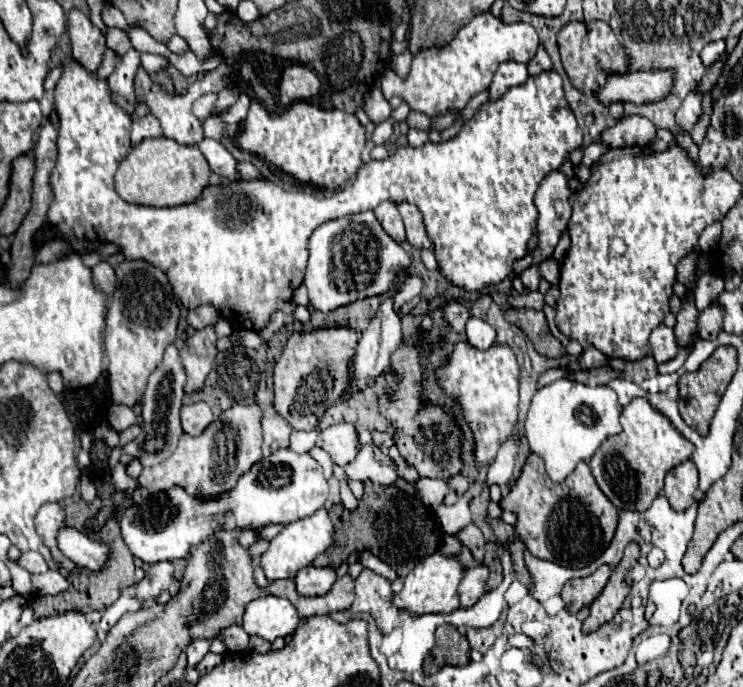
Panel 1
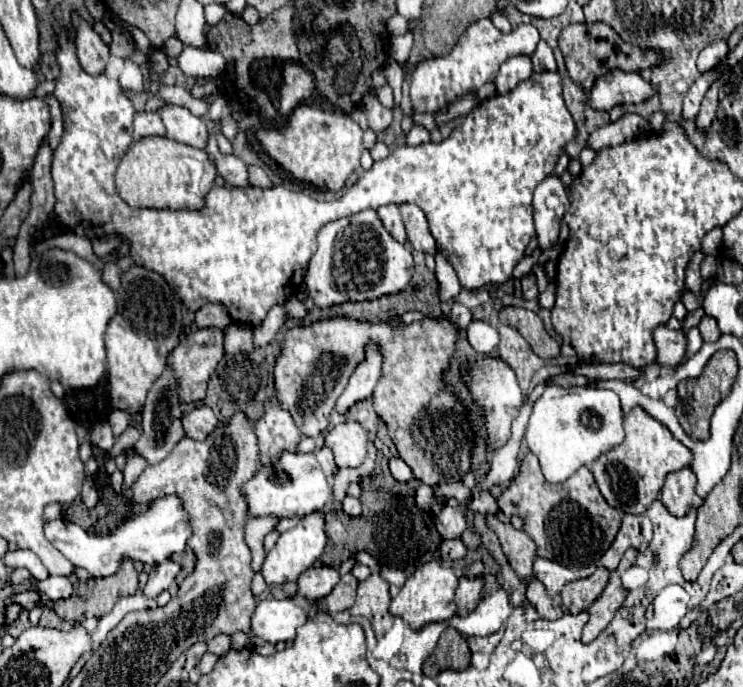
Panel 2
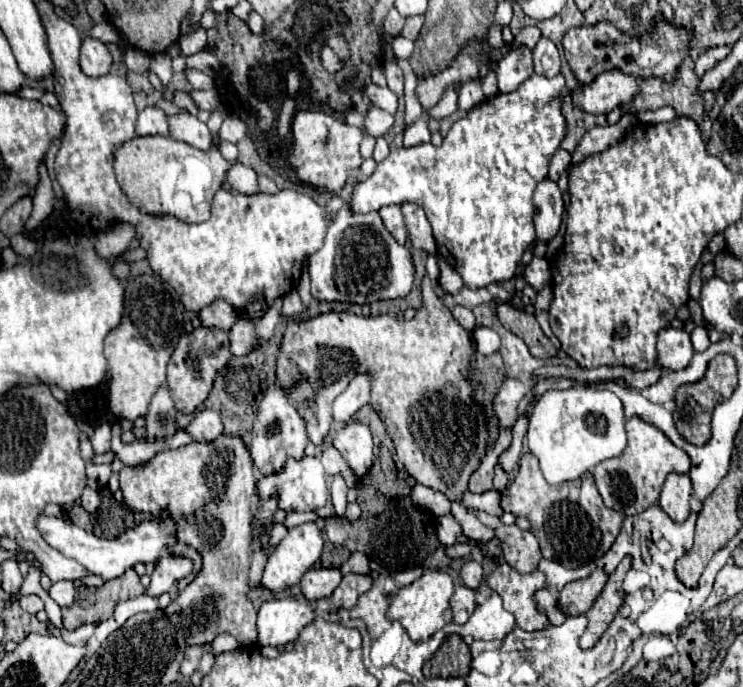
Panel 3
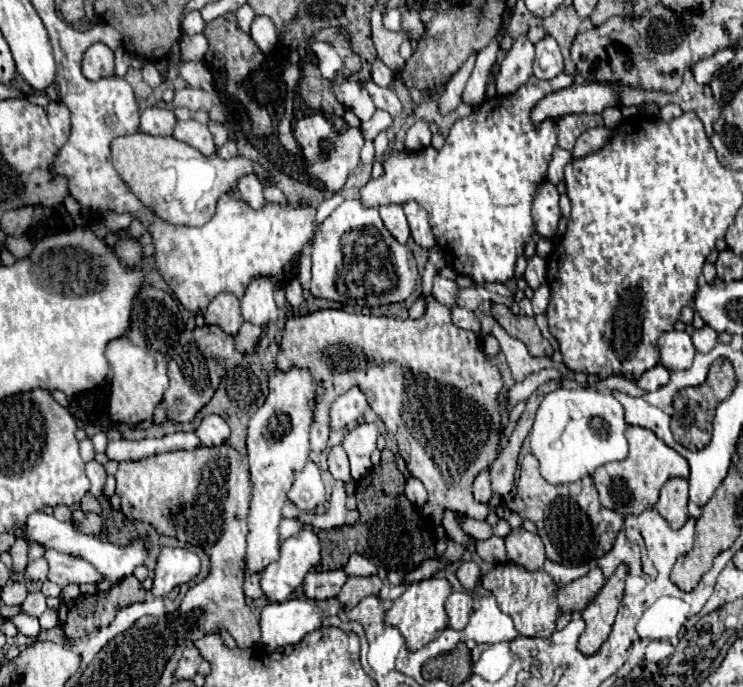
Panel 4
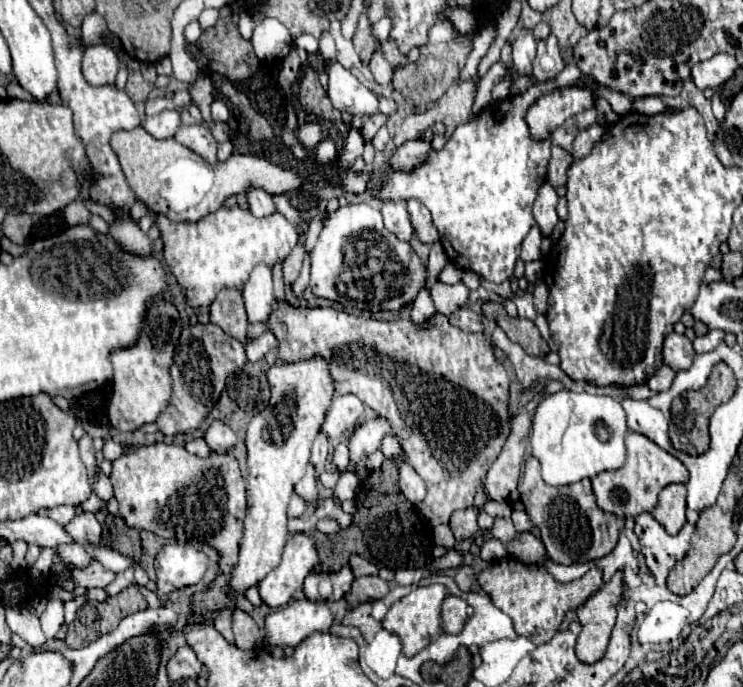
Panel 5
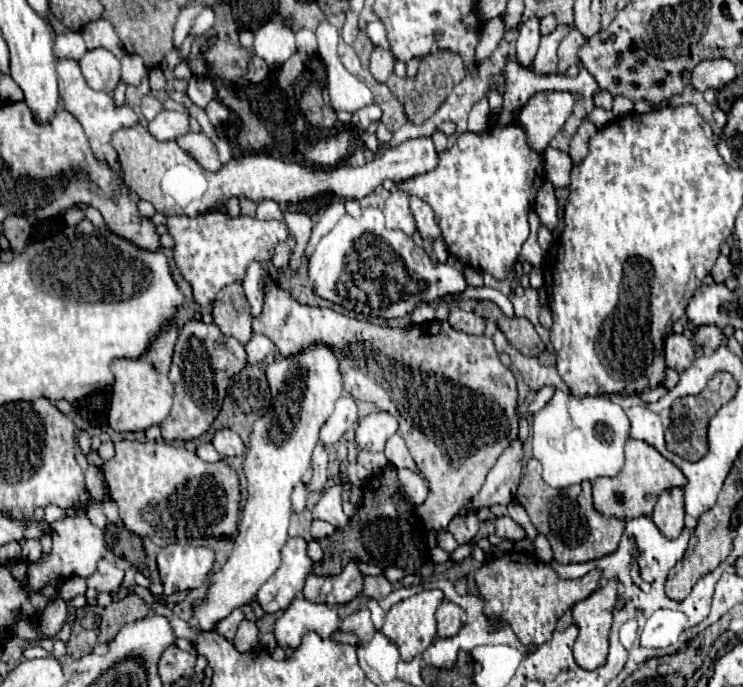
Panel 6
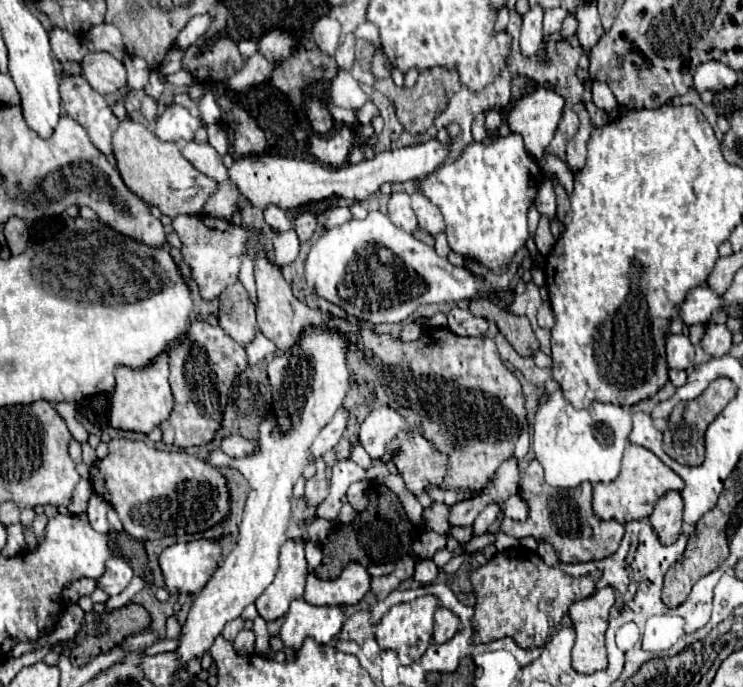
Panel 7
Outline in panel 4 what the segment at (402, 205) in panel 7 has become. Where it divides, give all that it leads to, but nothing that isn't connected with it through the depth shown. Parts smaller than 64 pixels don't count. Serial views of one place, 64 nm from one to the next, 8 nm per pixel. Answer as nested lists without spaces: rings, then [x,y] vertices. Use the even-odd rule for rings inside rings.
[[[388,204],[388,206],[380,206],[380,216],[384,220],[384,226],[388,228],[388,232],[400,242],[406,244],[406,240],[410,238],[410,228],[408,228],[408,220],[404,216],[402,206],[398,204]]]

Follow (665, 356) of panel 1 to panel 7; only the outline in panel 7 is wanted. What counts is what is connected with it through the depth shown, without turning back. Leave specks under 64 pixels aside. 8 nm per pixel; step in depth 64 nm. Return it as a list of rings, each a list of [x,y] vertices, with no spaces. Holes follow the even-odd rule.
[[[670,334],[666,340],[666,360],[672,370],[688,370],[694,360],[694,346],[684,334]]]

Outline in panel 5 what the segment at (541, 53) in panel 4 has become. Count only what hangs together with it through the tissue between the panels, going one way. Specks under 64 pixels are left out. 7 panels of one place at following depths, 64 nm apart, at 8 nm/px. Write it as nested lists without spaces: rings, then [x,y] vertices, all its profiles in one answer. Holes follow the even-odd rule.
[[[548,36],[544,40],[538,42],[538,54],[534,60],[534,78],[544,82],[550,78],[556,78],[562,70],[564,70],[564,60],[560,56],[560,48],[558,48],[558,40],[556,36]]]

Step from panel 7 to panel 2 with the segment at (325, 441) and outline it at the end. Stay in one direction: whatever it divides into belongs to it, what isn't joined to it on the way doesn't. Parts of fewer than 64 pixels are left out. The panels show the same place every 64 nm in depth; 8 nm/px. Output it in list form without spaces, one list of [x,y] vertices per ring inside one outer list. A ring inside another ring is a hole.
[[[368,342],[364,348],[364,360],[356,366],[346,390],[336,402],[336,410],[340,414],[344,414],[354,402],[364,400],[372,394],[374,386],[378,384],[382,376],[382,362],[384,362],[382,348],[376,342]]]

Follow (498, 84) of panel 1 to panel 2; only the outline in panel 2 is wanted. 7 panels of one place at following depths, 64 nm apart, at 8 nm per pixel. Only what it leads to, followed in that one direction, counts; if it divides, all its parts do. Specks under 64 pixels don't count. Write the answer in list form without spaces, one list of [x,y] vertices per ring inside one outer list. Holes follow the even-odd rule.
[[[528,56],[508,58],[508,60],[500,66],[498,76],[496,76],[496,80],[494,80],[496,94],[510,92],[512,88],[516,88],[516,84],[520,84],[522,80],[528,80],[530,74],[532,74],[532,62],[530,62]]]

